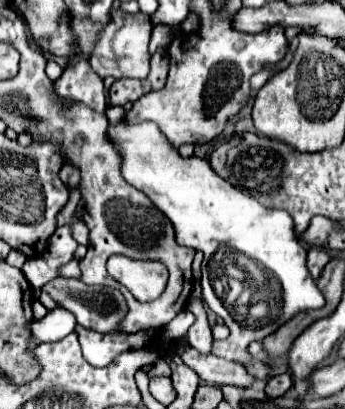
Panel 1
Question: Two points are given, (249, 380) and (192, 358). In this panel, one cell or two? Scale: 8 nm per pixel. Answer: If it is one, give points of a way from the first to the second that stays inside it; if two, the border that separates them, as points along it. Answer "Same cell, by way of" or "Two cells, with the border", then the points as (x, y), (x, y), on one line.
Same cell, by way of (219, 376)

